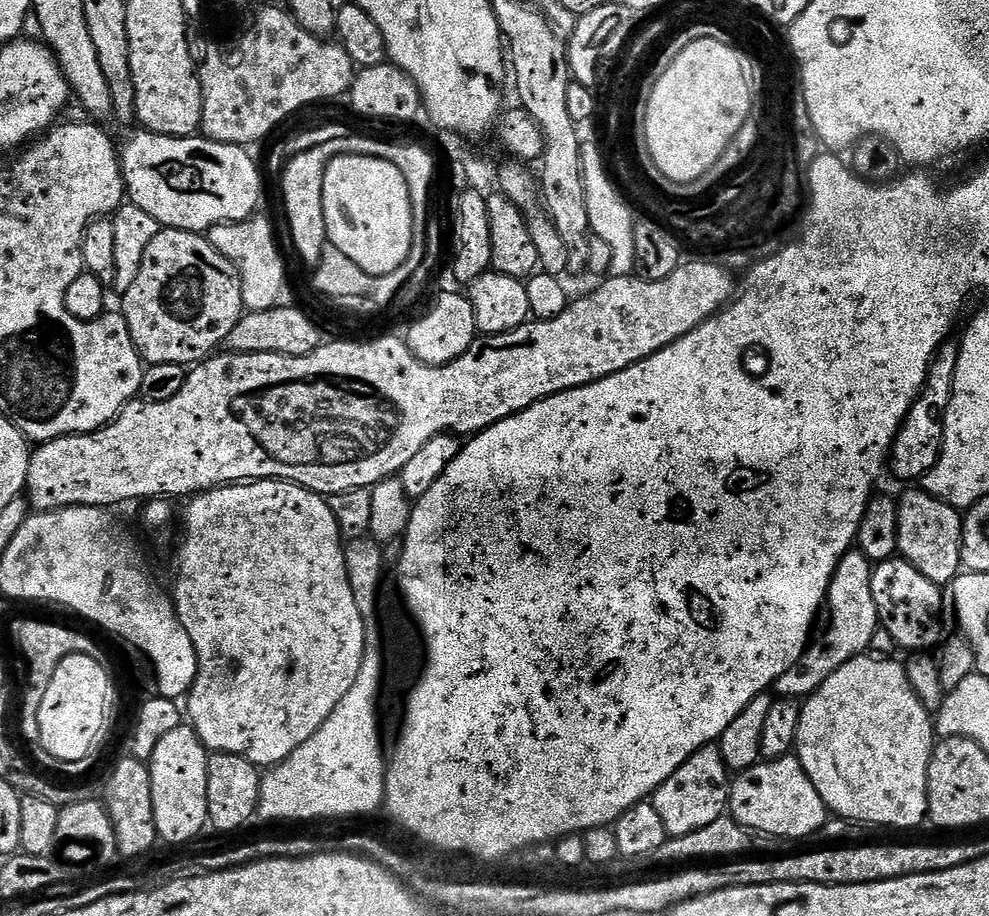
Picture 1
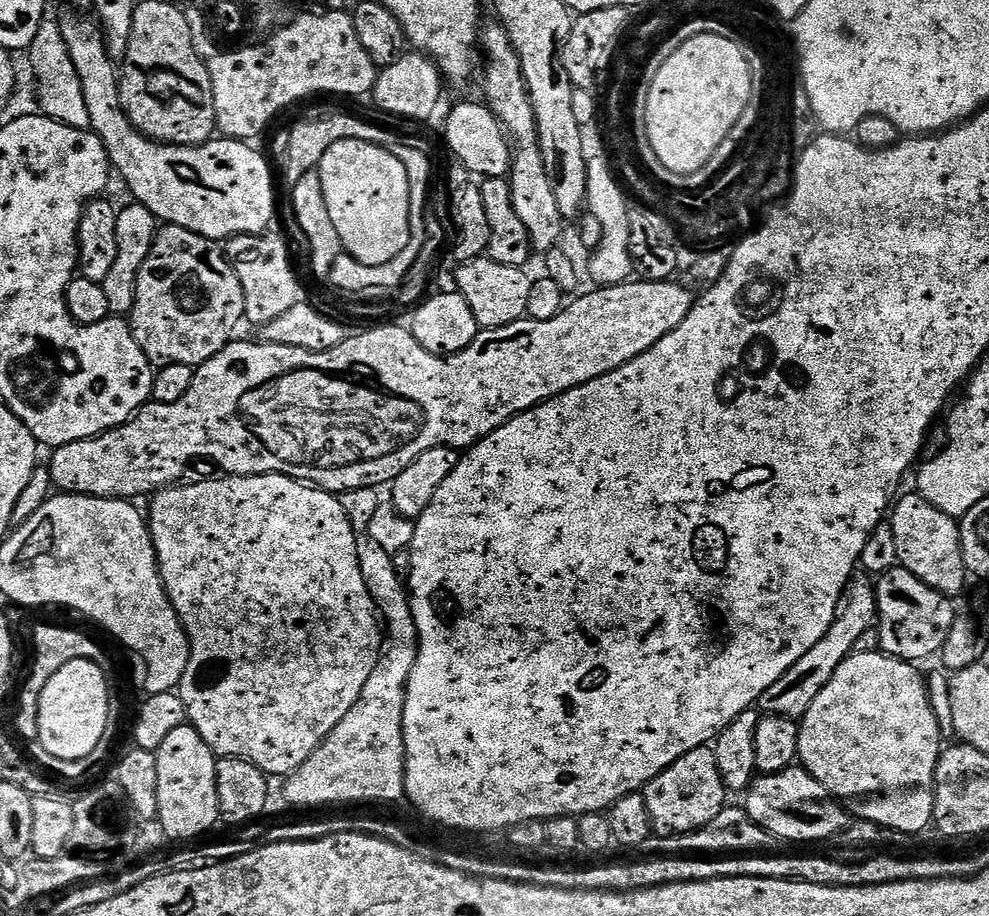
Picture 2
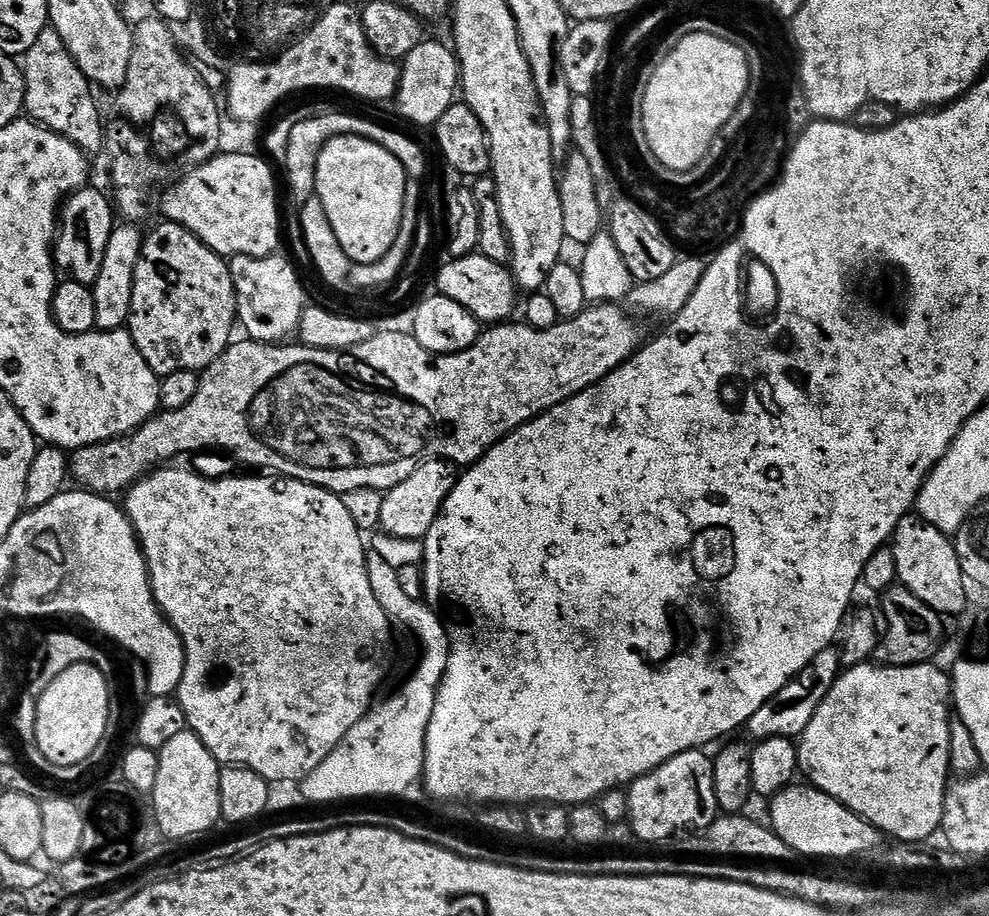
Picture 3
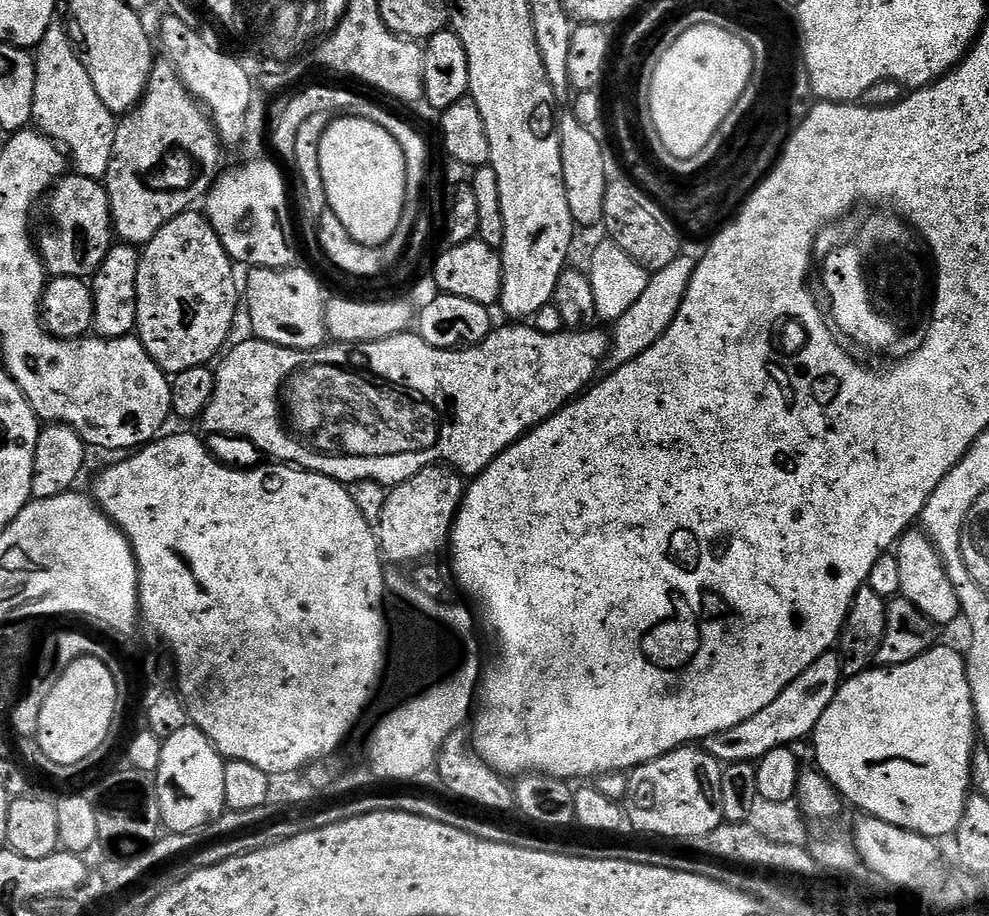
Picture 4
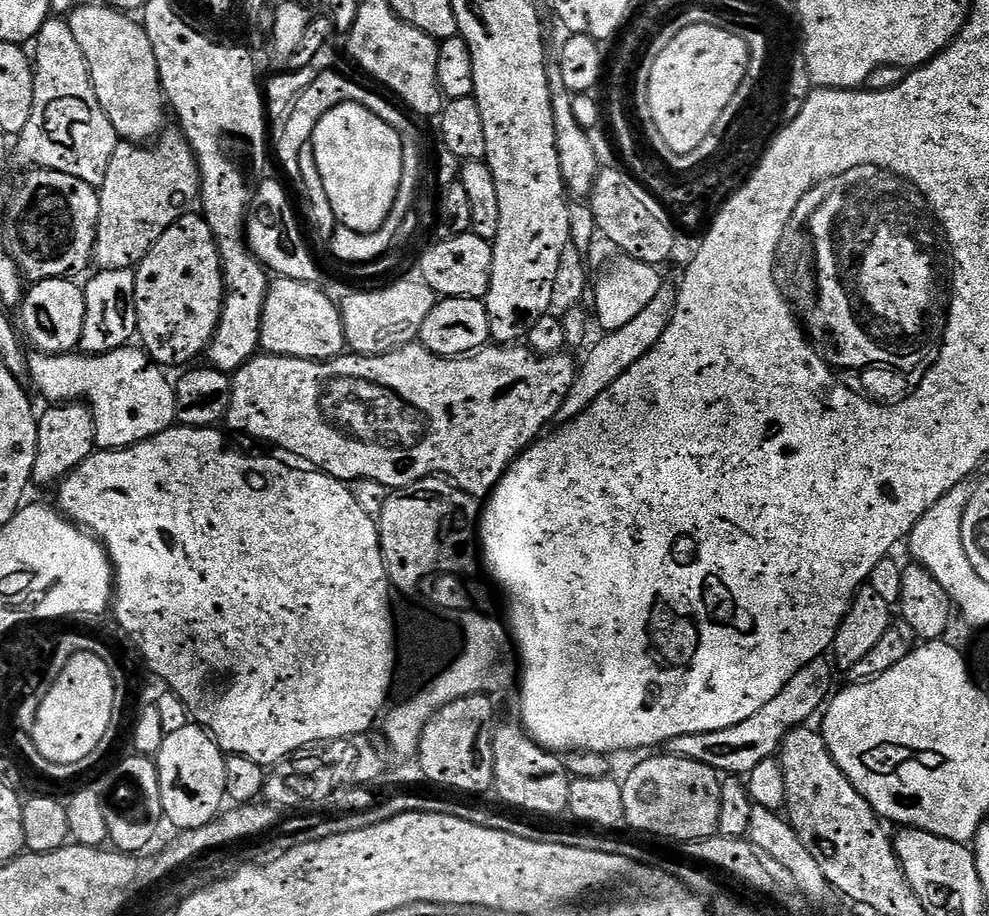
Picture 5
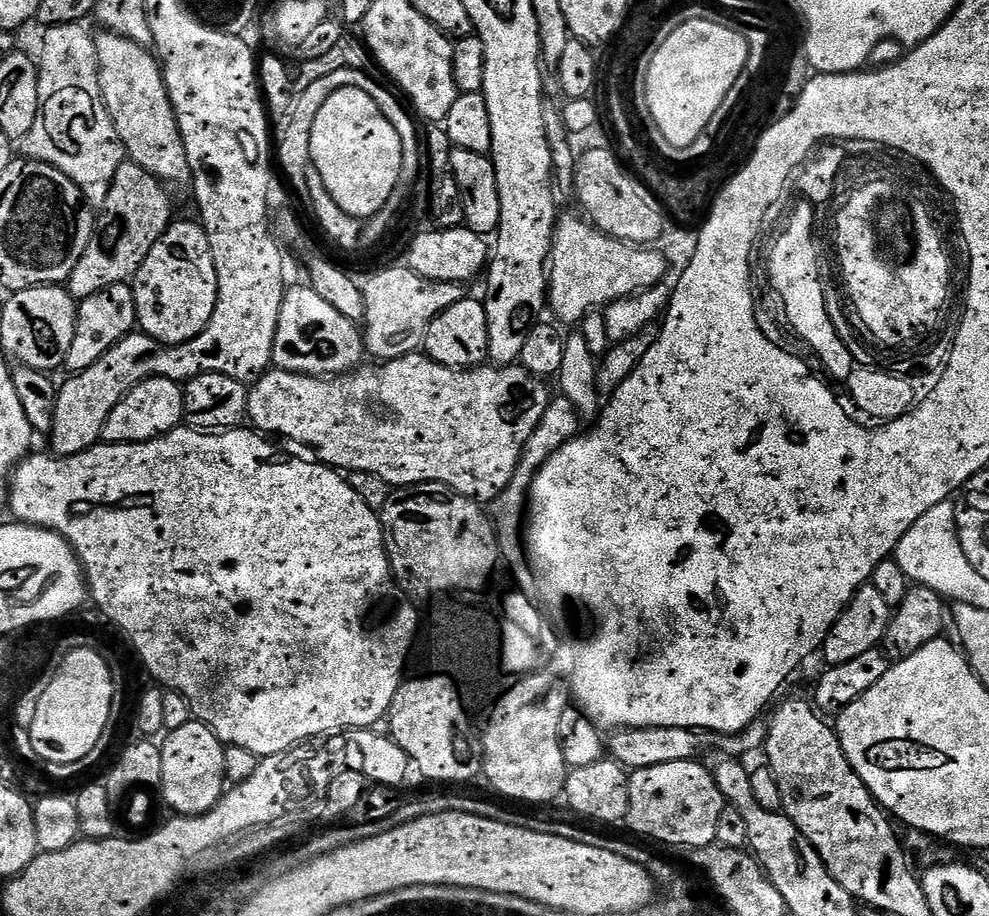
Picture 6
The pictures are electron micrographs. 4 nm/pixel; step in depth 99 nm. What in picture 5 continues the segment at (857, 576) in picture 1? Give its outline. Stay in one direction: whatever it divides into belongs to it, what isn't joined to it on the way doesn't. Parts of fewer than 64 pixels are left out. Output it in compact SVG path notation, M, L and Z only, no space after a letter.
M824 658L802 666L802 670L798 670L798 674L786 682L782 694L766 702L766 706L762 706L758 714L746 718L746 722L726 726L726 730L710 730L706 734L682 734L682 738L668 741L667 755L702 762L702 766L710 766L718 774L747 777L759 763L773 759L779 753L783 740L791 731L807 725L808 719L827 705L834 692L832 672L833 665Z

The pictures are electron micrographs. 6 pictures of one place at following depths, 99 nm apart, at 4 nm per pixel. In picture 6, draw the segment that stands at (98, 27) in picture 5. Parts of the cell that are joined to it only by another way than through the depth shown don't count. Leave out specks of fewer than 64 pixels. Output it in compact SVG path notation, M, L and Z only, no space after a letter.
M105 31L99 35L95 41L102 98L127 159L161 182L187 185L192 171L190 162L186 162L186 146L164 85L159 59L145 45L135 44L130 38Z

